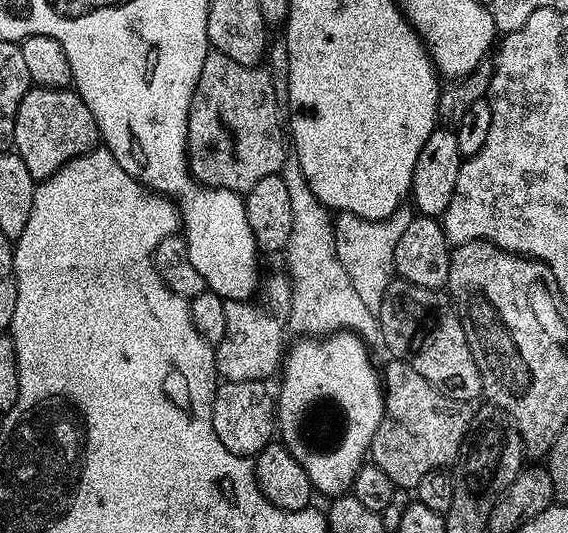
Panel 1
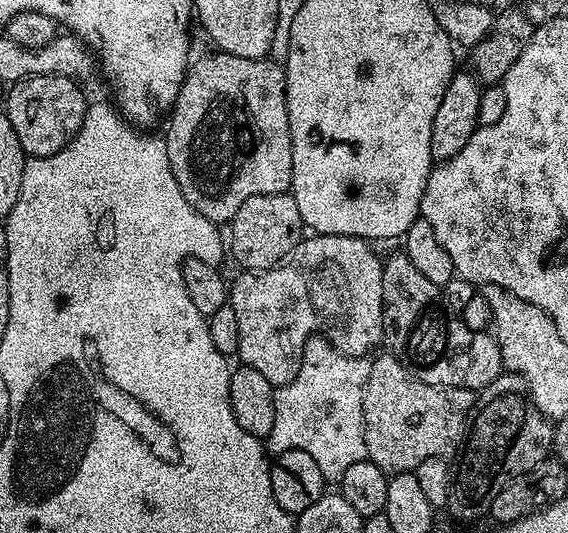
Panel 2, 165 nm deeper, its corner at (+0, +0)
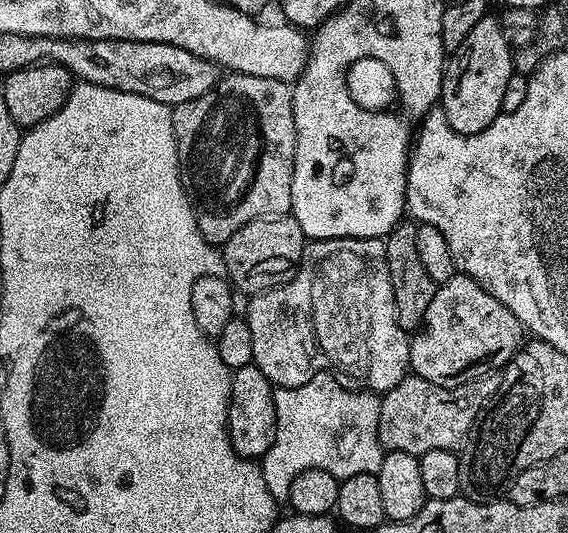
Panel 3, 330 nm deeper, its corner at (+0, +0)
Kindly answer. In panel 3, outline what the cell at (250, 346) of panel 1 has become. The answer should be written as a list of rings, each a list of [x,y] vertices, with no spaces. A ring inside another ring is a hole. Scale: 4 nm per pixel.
[[[335,236],[329,240],[313,240],[305,243],[304,253],[294,275],[285,284],[277,284],[274,288],[267,288],[264,292],[259,292],[257,296],[251,297],[247,302],[249,304],[246,319],[254,342],[252,363],[258,370],[262,370],[262,374],[266,374],[266,378],[273,386],[297,388],[302,386],[302,382],[310,382],[310,378],[314,378],[317,372],[327,372],[335,374],[345,381],[353,380],[353,382],[348,382],[355,385],[357,389],[383,394],[394,386],[398,386],[398,382],[402,382],[404,377],[409,375],[410,336],[398,322],[398,314],[394,306],[394,286],[390,282],[390,266],[386,266],[386,246],[383,239],[362,238],[357,240],[354,236]]]

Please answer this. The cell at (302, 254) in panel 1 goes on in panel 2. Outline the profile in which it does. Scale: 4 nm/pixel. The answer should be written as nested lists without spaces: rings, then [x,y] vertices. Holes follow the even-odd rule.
[[[311,336],[302,350],[302,362],[294,382],[281,384],[274,391],[274,430],[270,430],[266,437],[267,451],[279,454],[286,450],[306,450],[306,454],[318,462],[318,470],[322,470],[328,482],[339,482],[342,474],[346,474],[346,469],[354,466],[354,462],[367,460],[362,398],[366,390],[366,378],[370,378],[371,365],[371,359],[344,356],[323,336]]]

